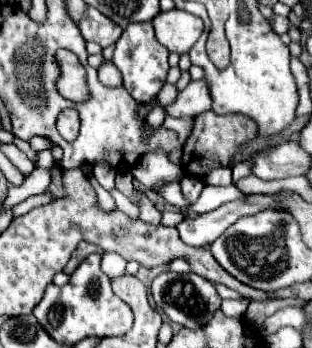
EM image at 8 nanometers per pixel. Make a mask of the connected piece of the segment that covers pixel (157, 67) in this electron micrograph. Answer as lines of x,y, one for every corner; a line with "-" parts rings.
132,23
124,29
120,39
116,41
116,51
112,63
120,69
124,77
124,89
138,101
148,103
162,89
168,75
168,49
162,47
154,37
152,23

